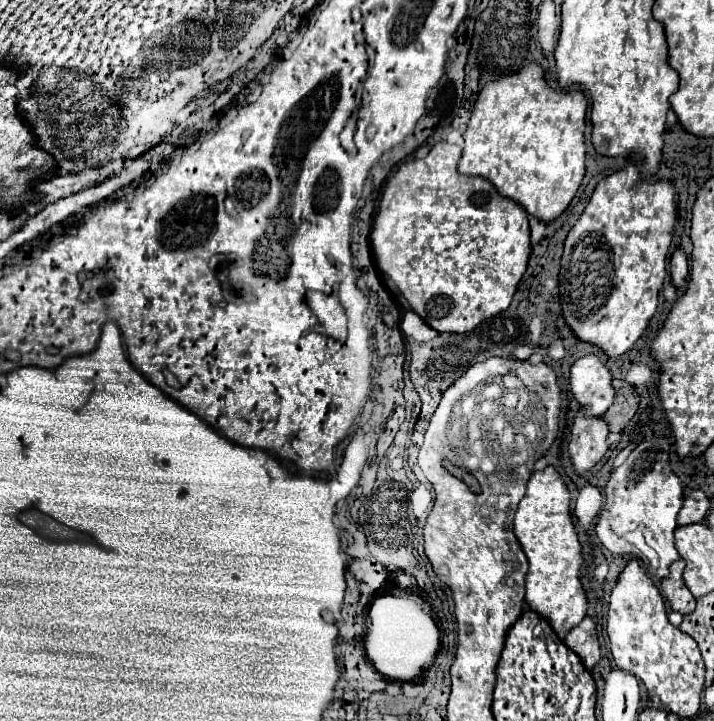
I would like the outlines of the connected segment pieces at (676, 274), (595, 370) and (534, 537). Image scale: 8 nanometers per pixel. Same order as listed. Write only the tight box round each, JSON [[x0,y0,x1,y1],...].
[[670,247,688,287],[570,355,614,417],[514,467,586,639]]

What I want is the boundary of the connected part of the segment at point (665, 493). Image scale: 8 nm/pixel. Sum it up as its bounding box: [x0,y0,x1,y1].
[596,437,682,579]

